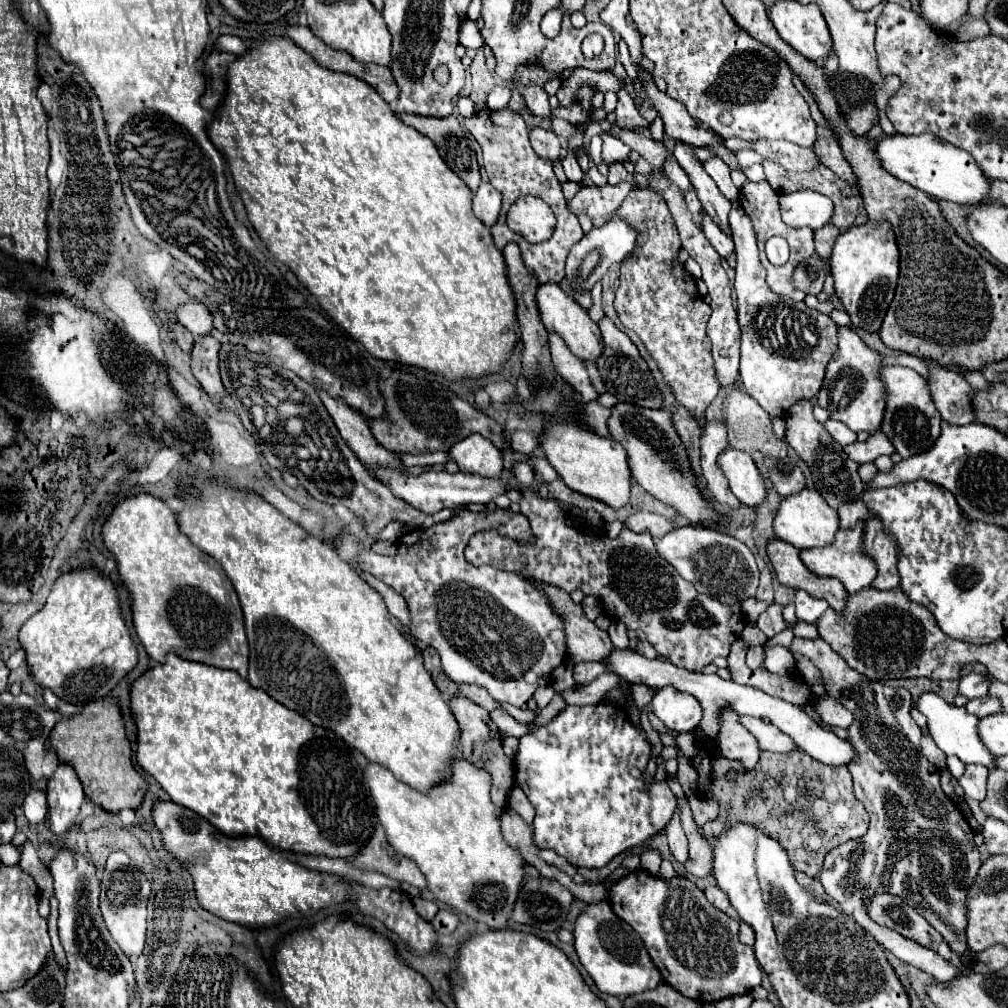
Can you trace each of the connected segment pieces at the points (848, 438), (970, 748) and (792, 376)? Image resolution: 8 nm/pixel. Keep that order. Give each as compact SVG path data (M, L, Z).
M827 420L825 422L825 428L829 430L829 434L841 444L841 446L847 446L847 444L853 444L857 440L857 434L853 430L849 430L849 426L837 422L837 420Z
M933 692L923 694L917 700L917 708L925 714L927 722L929 722L929 734L935 740L935 744L947 754L947 756L957 756L963 764L981 764L989 770L995 770L995 756L989 754L989 750L985 750L985 744L981 742L979 734L977 734L977 722L979 718L975 718L973 714L969 714L965 708L957 708L947 704L943 698L939 698Z
M739 198L731 202L729 212L729 224L733 230L733 242L735 242L735 254L737 254L737 266L735 266L735 290L739 296L739 326L741 326L741 382L751 398L759 402L763 410L769 412L771 418L783 418L789 408L797 400L811 400L819 394L821 382L825 378L827 364L831 356L837 350L837 326L827 314L821 314L817 310L811 310L805 306L805 302L795 302L787 296L775 294L767 282L765 282L765 268L759 262L759 250L757 250L757 238L753 234L753 224L745 210L741 210Z

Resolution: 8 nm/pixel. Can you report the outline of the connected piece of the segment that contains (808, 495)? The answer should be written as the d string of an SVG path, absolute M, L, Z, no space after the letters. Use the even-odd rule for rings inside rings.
M801 490L797 494L791 494L787 498L783 498L777 516L775 516L775 534L793 544L795 548L803 550L803 548L821 548L821 546L829 546L831 542L835 542L835 534L839 530L839 516L835 508L829 508L825 504L825 500L821 498L821 494L817 490Z

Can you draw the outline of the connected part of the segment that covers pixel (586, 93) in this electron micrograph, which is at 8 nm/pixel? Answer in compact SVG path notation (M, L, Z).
M581 86L581 88L577 90L577 100L579 100L579 104L581 104L581 108L583 108L585 112L593 112L591 98L593 98L593 90L591 90L591 88Z

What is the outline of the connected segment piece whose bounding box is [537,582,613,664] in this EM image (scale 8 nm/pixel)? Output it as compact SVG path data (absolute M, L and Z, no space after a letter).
M537 582L537 584L541 586L541 590L545 590L549 594L549 600L553 602L555 610L565 620L565 634L567 634L567 644L569 644L569 656L571 656L571 660L577 662L577 664L579 662L601 662L601 664L605 664L607 656L613 652L613 644L609 640L609 634L605 630L599 630L593 622L589 622L587 616L581 610L581 606L577 606L569 598L569 594L565 590L559 590L555 586L547 586L547 584L541 584L541 582Z

